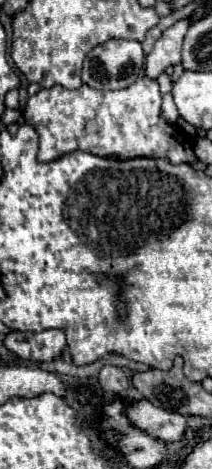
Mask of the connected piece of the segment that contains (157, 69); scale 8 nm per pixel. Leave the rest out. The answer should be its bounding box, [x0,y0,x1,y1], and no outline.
[146,20,188,78]

